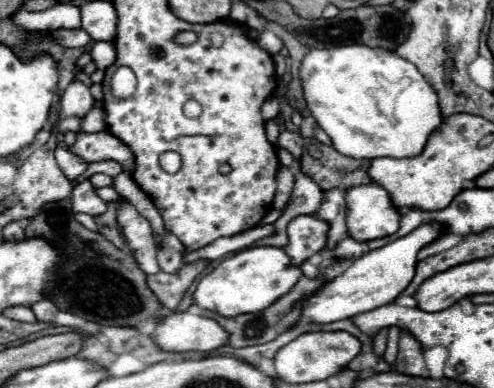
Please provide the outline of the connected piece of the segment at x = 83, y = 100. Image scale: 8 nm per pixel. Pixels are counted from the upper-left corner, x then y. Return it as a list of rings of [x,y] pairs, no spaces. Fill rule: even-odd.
[[[72,81],[62,93],[62,113],[66,117],[84,117],[92,109],[92,101],[94,99],[90,95],[90,89],[80,81]]]

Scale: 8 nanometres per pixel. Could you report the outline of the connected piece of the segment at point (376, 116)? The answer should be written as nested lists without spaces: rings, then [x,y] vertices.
[[[359,43],[310,49],[302,59],[299,76],[312,117],[332,139],[332,147],[354,159],[420,155],[424,149],[424,139],[428,139],[428,135],[442,123],[436,93],[420,75],[420,71],[406,59],[400,59],[396,53],[386,49],[372,49]]]

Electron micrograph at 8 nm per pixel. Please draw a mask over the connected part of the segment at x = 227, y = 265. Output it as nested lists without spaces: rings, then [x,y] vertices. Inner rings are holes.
[[[248,247],[222,259],[210,273],[206,273],[192,293],[194,305],[216,311],[222,317],[236,317],[242,313],[260,313],[276,299],[286,295],[302,277],[298,267],[288,267],[288,255],[278,247]]]

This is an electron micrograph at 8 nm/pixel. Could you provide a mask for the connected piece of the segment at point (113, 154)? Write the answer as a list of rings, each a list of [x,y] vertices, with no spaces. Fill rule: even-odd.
[[[104,133],[104,135],[78,135],[76,143],[68,147],[76,157],[80,157],[84,163],[96,163],[96,161],[118,161],[122,169],[130,175],[132,173],[132,153],[120,139]]]

